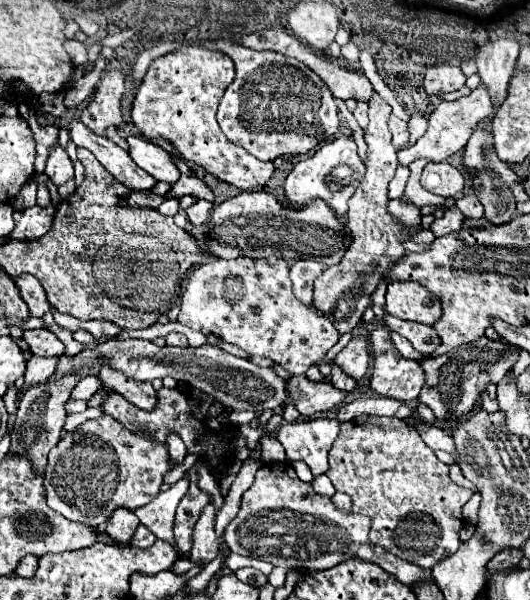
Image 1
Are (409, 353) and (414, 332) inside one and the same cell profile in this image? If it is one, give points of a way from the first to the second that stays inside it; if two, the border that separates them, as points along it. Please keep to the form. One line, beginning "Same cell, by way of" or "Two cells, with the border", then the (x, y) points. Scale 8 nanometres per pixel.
Two cells, with the border (391, 332), (399, 333), (402, 337), (408, 339), (414, 346), (414, 349), (419, 351), (424, 357)

